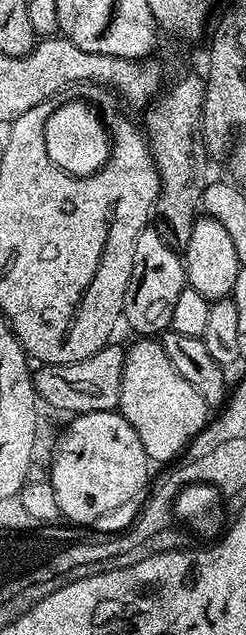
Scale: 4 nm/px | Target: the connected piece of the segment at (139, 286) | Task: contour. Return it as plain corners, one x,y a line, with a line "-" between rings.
148,226
137,234
137,246
133,246
133,274
129,274
129,286
123,299
122,319
140,337
155,338
168,331
173,318
173,306
181,290
188,287
185,260
176,249
170,248
157,234
154,226

